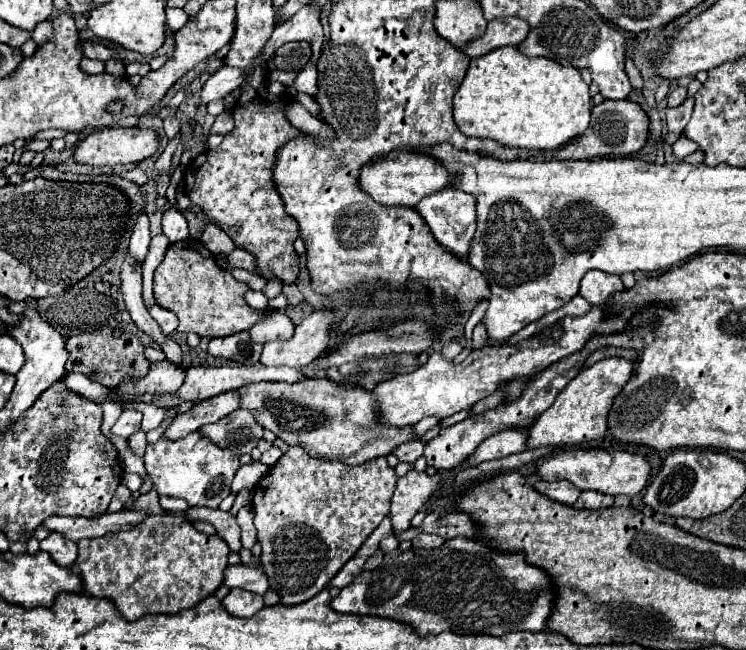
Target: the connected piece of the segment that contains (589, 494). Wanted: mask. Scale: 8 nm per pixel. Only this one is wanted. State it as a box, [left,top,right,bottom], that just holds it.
[574,491,614,509]

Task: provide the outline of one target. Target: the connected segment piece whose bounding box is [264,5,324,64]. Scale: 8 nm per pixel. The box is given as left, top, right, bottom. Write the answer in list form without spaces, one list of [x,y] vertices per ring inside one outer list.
[[[302,7],[302,11],[298,11],[298,15],[292,15],[288,21],[284,21],[282,25],[278,25],[270,37],[270,41],[266,43],[264,51],[266,57],[270,57],[280,45],[288,43],[288,41],[308,41],[312,43],[312,52],[315,56],[311,57],[311,62],[317,64],[322,51],[322,23],[320,23],[320,7]]]

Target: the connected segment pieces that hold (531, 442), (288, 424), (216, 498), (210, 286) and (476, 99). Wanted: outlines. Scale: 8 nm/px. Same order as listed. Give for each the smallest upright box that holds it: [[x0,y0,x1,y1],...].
[[526,357,634,449],[238,377,414,465],[144,433,240,509],[154,239,274,337],[454,47,590,149]]

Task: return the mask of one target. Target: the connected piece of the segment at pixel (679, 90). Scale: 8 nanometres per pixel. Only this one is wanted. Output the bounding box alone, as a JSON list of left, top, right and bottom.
[666,87,688,107]

